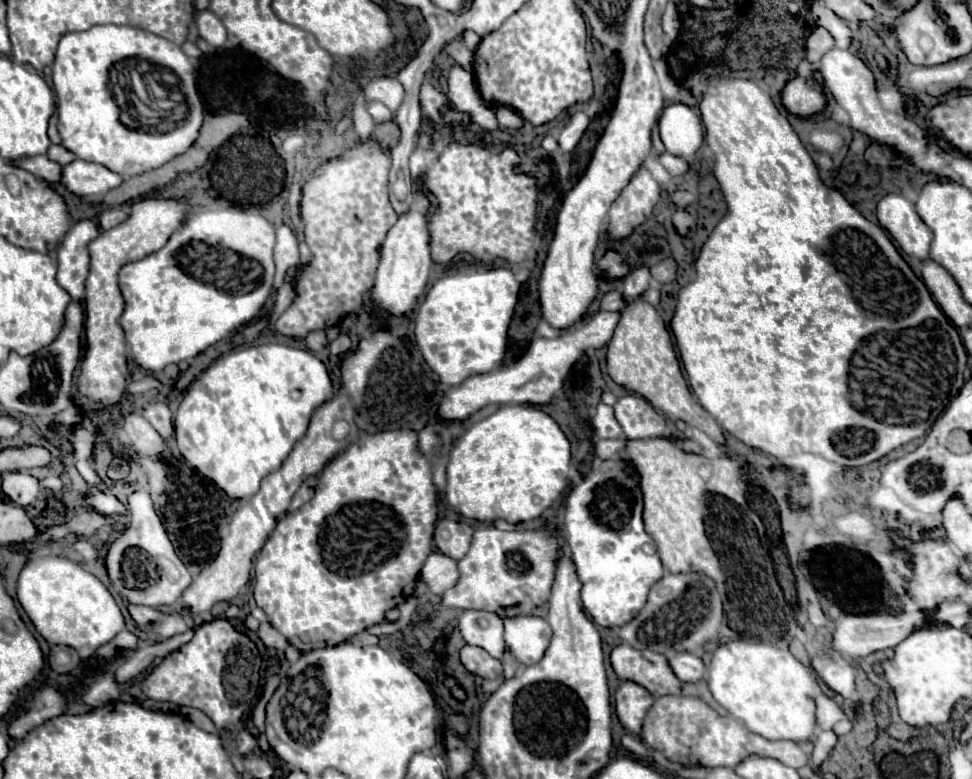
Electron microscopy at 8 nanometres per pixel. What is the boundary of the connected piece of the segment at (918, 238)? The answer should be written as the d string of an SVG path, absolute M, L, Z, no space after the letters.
M888 194L878 202L878 222L890 232L898 246L912 258L924 260L930 252L932 230L916 214L914 204L902 194Z

